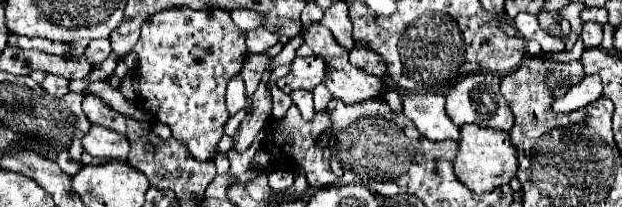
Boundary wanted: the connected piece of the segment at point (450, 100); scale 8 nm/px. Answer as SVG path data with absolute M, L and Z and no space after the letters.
M470 74L446 94L446 114L454 124L476 124L476 110L510 110L500 92L500 76Z

